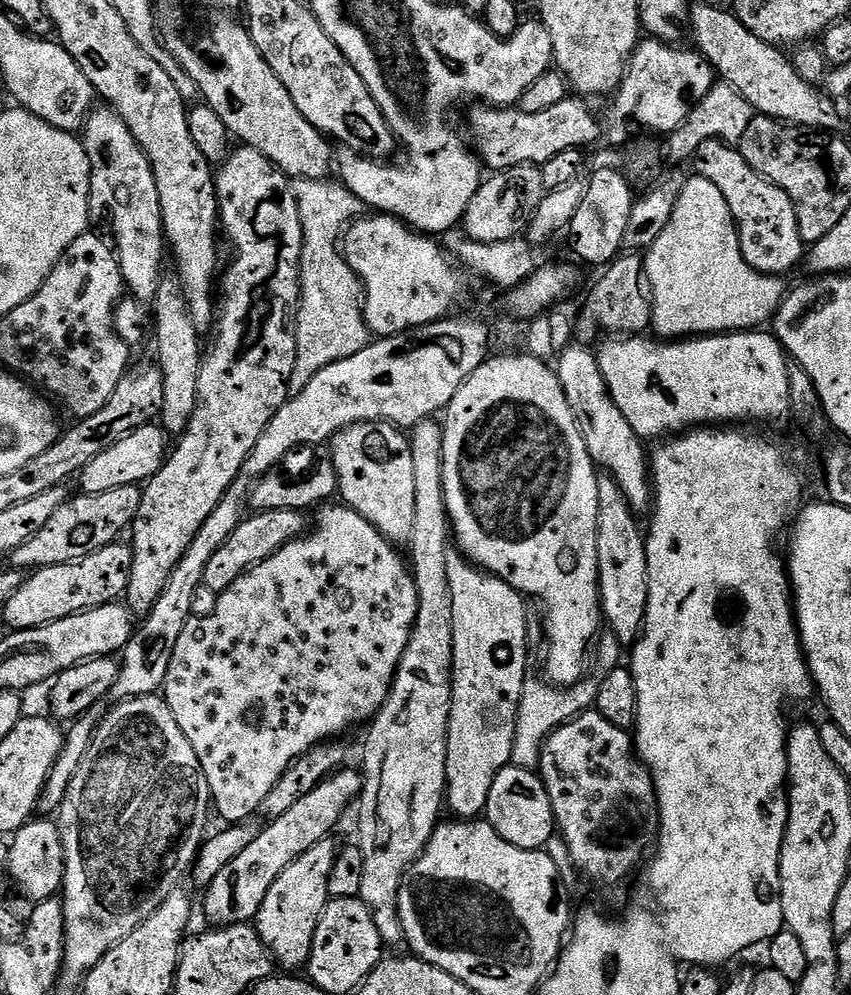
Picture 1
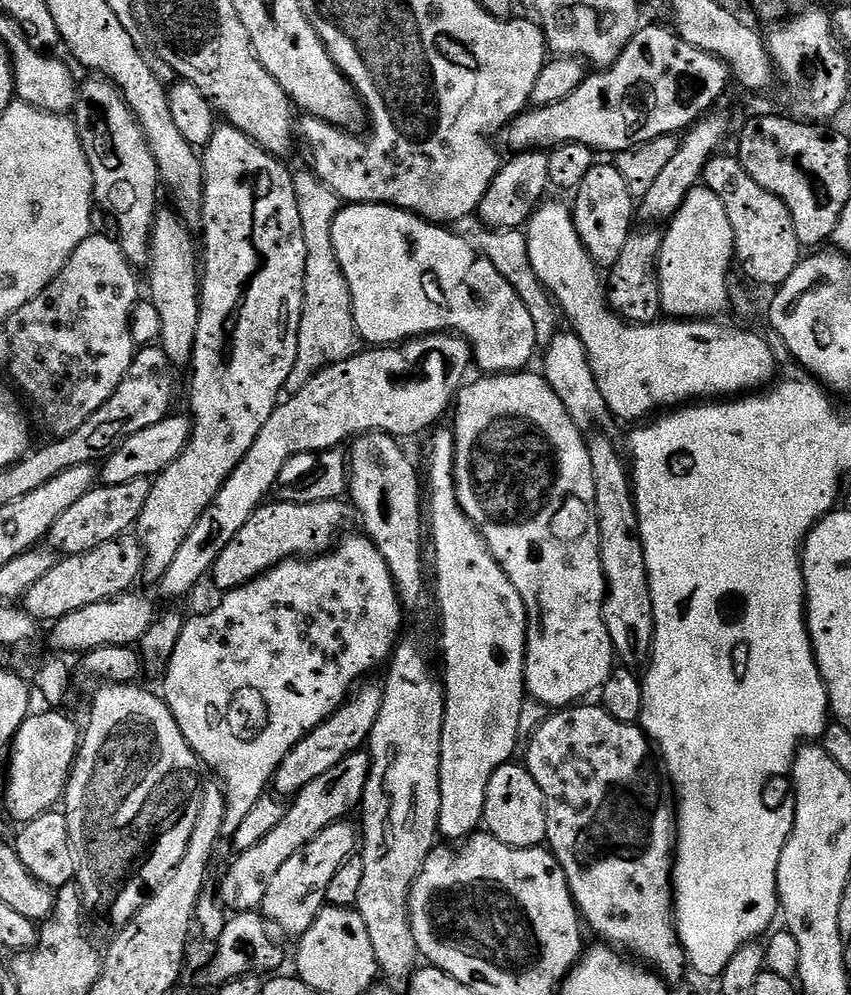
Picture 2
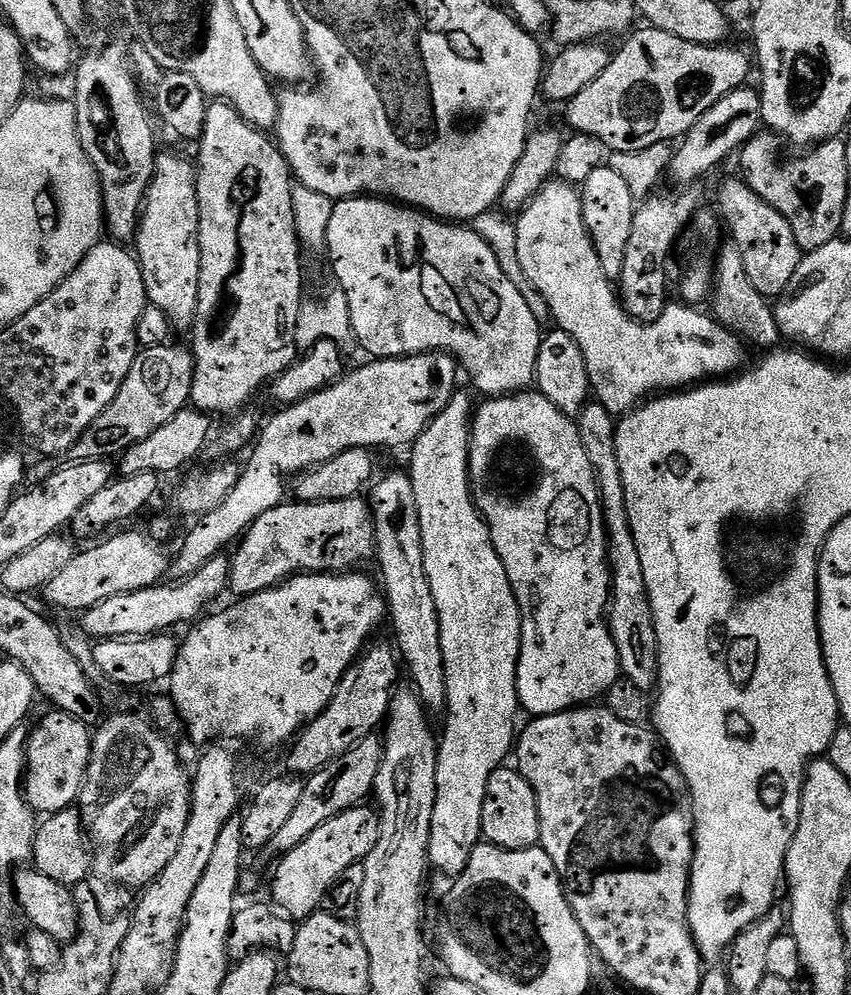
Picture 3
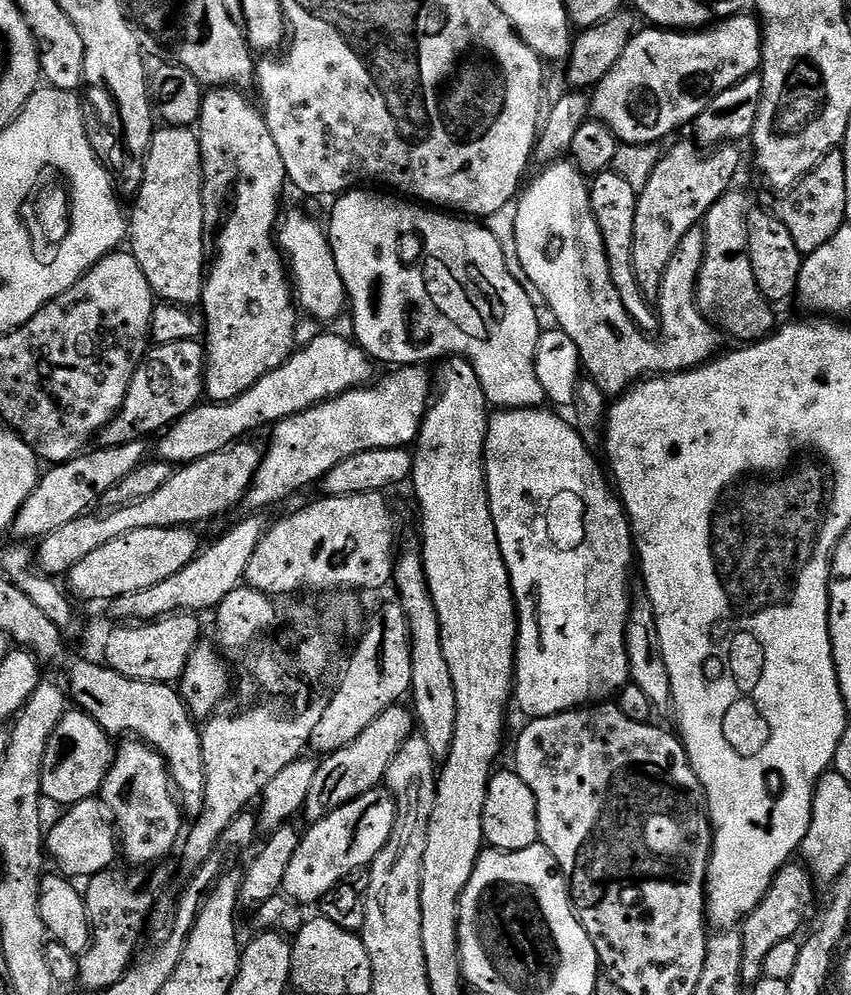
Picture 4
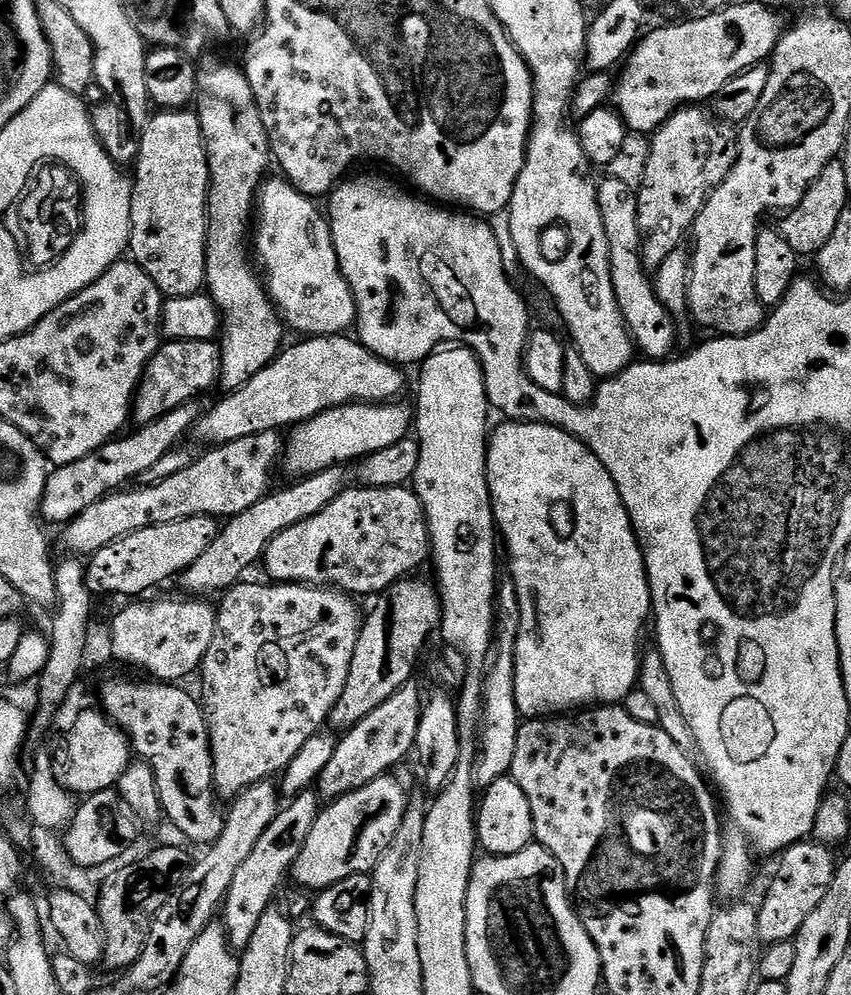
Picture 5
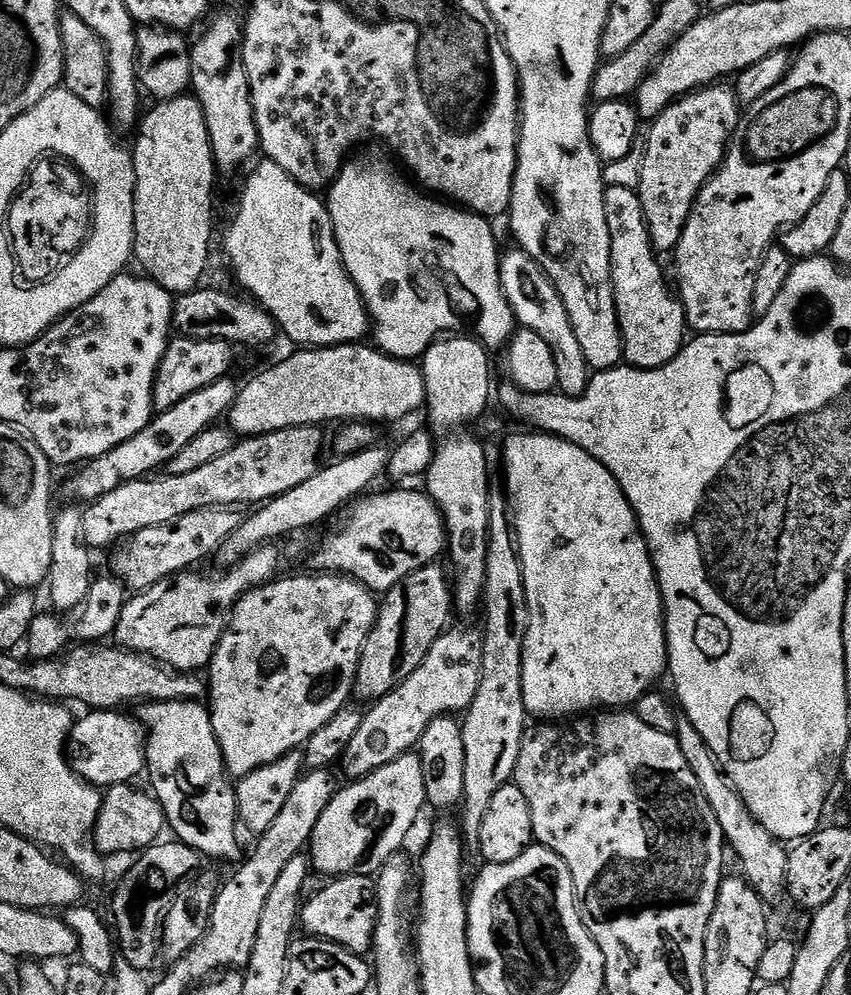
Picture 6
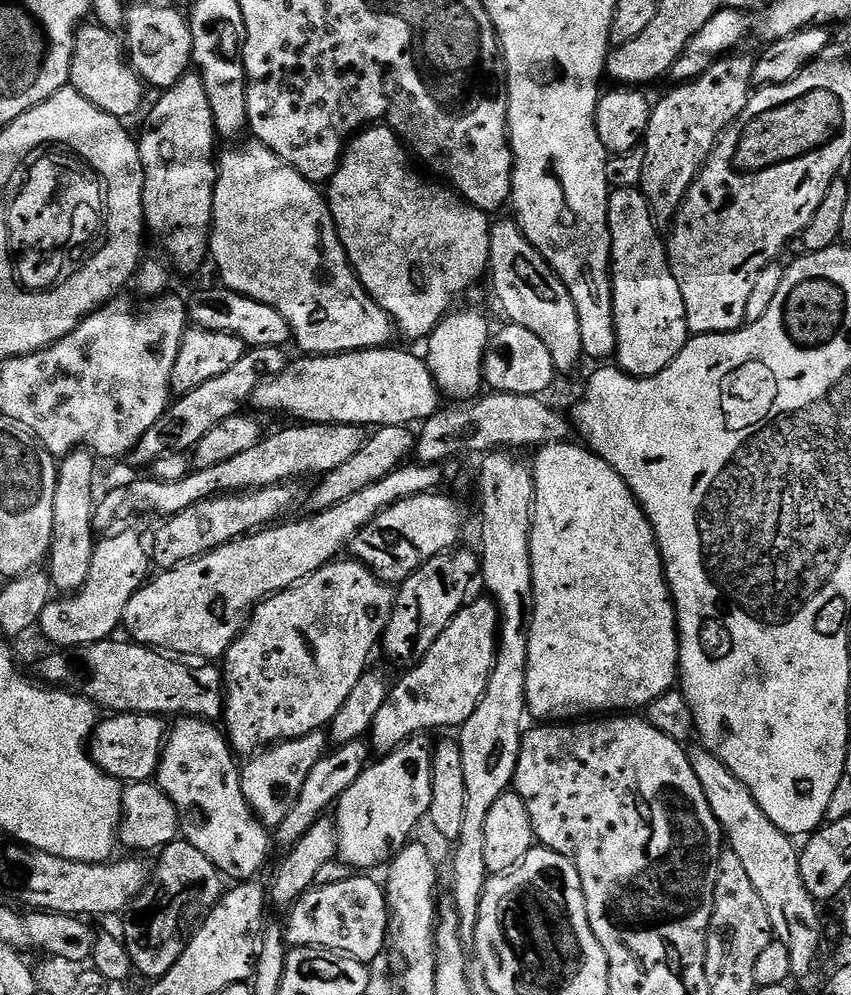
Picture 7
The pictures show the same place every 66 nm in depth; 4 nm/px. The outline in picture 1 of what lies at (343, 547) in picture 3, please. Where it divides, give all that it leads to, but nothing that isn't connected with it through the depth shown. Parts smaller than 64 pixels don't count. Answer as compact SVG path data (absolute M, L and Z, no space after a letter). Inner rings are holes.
M294 510L253 511L247 518L241 520L238 530L234 530L234 534L226 538L222 550L218 550L214 558L210 558L210 562L206 565L203 587L209 588L212 594L225 592L240 575L258 566L258 562L266 562L266 558L282 550L282 546L286 546L292 540L299 540L306 531L304 518L306 518L304 512Z

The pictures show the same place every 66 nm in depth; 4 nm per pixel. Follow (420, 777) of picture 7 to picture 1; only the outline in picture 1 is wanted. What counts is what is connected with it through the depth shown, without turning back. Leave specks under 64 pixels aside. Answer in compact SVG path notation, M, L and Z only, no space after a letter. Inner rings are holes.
M329 838L318 842L318 846L310 846L306 854L294 858L282 874L270 886L270 894L266 894L266 902L258 910L254 927L262 942L268 947L273 961L280 964L281 969L303 969L310 958L310 950L314 942L314 930L318 930L318 922L322 910L330 899L328 895L328 883L330 882L330 870L334 870L338 844L335 839Z

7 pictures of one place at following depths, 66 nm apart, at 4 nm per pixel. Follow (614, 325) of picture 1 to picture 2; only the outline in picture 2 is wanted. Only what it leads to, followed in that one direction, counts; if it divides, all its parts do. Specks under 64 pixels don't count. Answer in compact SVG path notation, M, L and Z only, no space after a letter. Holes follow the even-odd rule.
M655 229L633 231L626 238L626 246L622 246L622 254L618 254L618 262L614 262L606 276L608 304L617 317L629 324L654 324L661 319L660 306L660 251L663 235Z

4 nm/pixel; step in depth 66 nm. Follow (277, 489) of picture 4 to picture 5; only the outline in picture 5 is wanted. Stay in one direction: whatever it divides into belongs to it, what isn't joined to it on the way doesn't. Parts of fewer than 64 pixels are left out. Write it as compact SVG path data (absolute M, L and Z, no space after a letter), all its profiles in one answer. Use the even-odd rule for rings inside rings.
M385 402L382 404L343 404L338 408L331 408L309 420L303 420L287 433L282 457L282 472L292 476L288 478L303 478L313 476L327 468L348 466L359 462L365 456L386 450L394 446L394 442L405 439L414 424L414 412L401 402Z

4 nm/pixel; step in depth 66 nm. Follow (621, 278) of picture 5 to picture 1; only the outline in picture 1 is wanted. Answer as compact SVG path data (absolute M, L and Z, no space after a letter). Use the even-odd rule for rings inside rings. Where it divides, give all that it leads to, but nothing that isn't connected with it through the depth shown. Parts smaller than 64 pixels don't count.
M600 168L592 177L587 177L582 206L578 206L578 214L574 214L572 223L566 229L573 254L588 264L607 266L621 255L624 248L624 235L630 222L634 195L629 177L621 169L620 172L616 168Z

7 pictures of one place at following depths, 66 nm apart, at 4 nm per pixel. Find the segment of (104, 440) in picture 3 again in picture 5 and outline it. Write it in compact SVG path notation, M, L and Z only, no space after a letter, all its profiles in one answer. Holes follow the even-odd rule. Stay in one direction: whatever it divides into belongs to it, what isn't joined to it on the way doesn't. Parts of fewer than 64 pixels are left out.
M216 340L206 342L161 343L160 349L148 359L144 376L136 387L136 399L132 405L131 419L137 425L153 424L158 418L178 410L178 406L195 401L211 384L220 378L220 346Z

